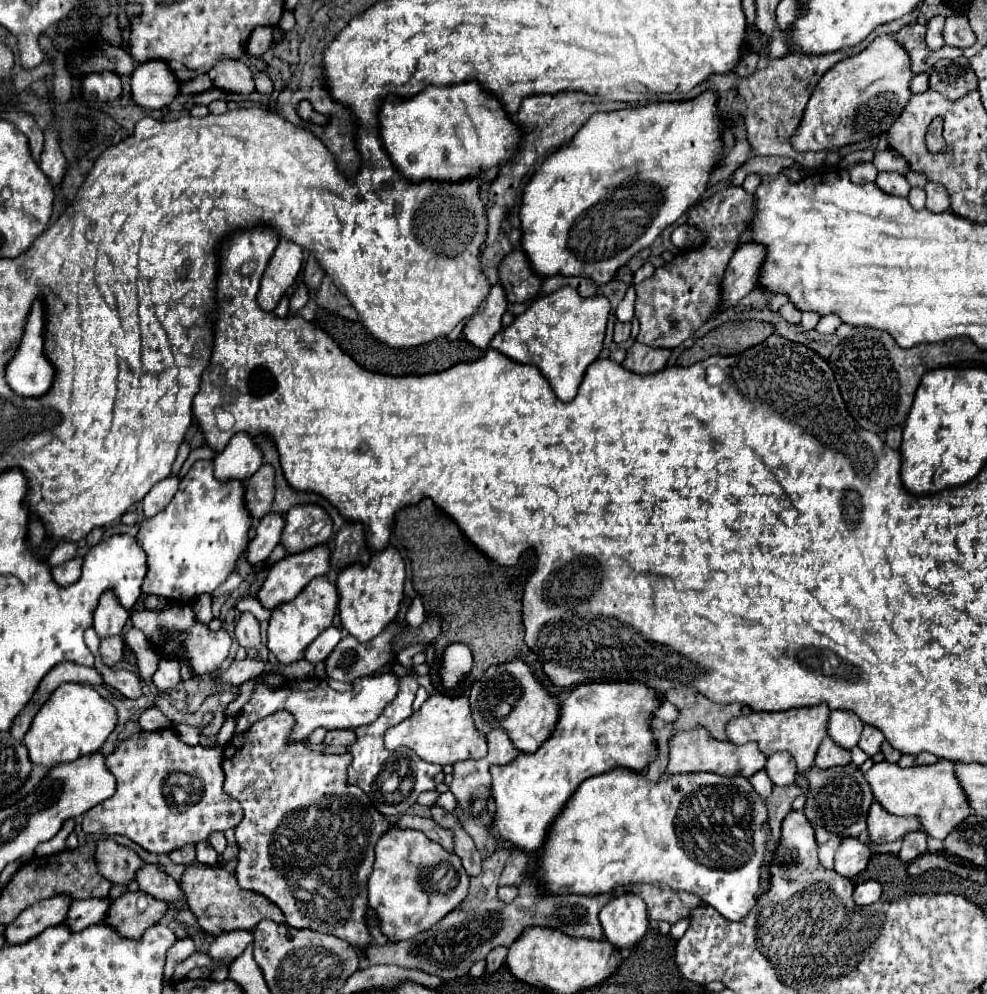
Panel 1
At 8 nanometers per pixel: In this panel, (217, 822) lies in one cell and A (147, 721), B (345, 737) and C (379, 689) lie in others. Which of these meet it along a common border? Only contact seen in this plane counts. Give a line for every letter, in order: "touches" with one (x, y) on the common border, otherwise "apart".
A: touches (157, 729)
B: apart
C: touches (235, 725)

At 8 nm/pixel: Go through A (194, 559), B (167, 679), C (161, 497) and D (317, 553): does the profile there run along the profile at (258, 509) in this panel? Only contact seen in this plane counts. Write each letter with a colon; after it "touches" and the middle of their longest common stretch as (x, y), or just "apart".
A: touches (244, 502)
B: apart
C: apart
D: apart

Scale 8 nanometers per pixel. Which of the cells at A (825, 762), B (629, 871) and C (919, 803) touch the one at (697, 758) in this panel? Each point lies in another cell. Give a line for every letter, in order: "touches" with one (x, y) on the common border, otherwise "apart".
A: apart
B: touches (709, 771)
C: apart

